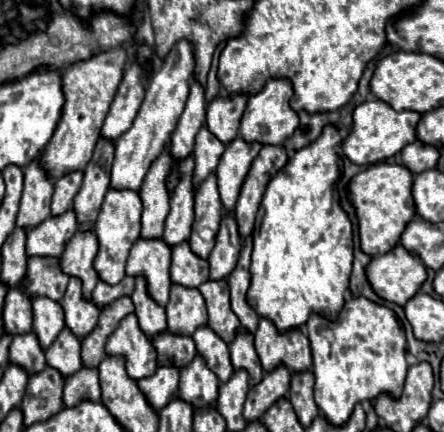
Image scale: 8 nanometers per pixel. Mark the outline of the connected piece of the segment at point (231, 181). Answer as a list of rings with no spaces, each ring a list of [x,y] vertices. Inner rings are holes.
[[[235,138],[231,144],[227,144],[225,156],[221,156],[221,164],[217,166],[215,176],[217,176],[219,196],[227,216],[233,216],[241,184],[253,160],[257,158],[259,150],[261,150],[261,144],[245,144],[245,140]]]

